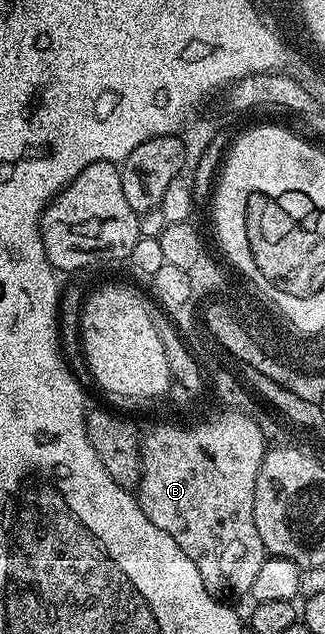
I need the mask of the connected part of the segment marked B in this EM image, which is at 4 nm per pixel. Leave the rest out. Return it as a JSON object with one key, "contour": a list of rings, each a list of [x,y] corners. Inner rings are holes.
{"contour":[[[225,416],[219,423],[202,428],[176,423],[171,429],[162,428],[153,435],[143,435],[140,447],[142,477],[138,479],[136,499],[144,514],[148,514],[148,519],[160,526],[160,530],[170,535],[176,546],[180,546],[180,550],[192,558],[209,592],[235,592],[245,597],[260,566],[268,559],[260,532],[256,530],[256,518],[250,504],[254,472],[261,455],[257,428],[249,420],[243,420],[242,416]]]}

